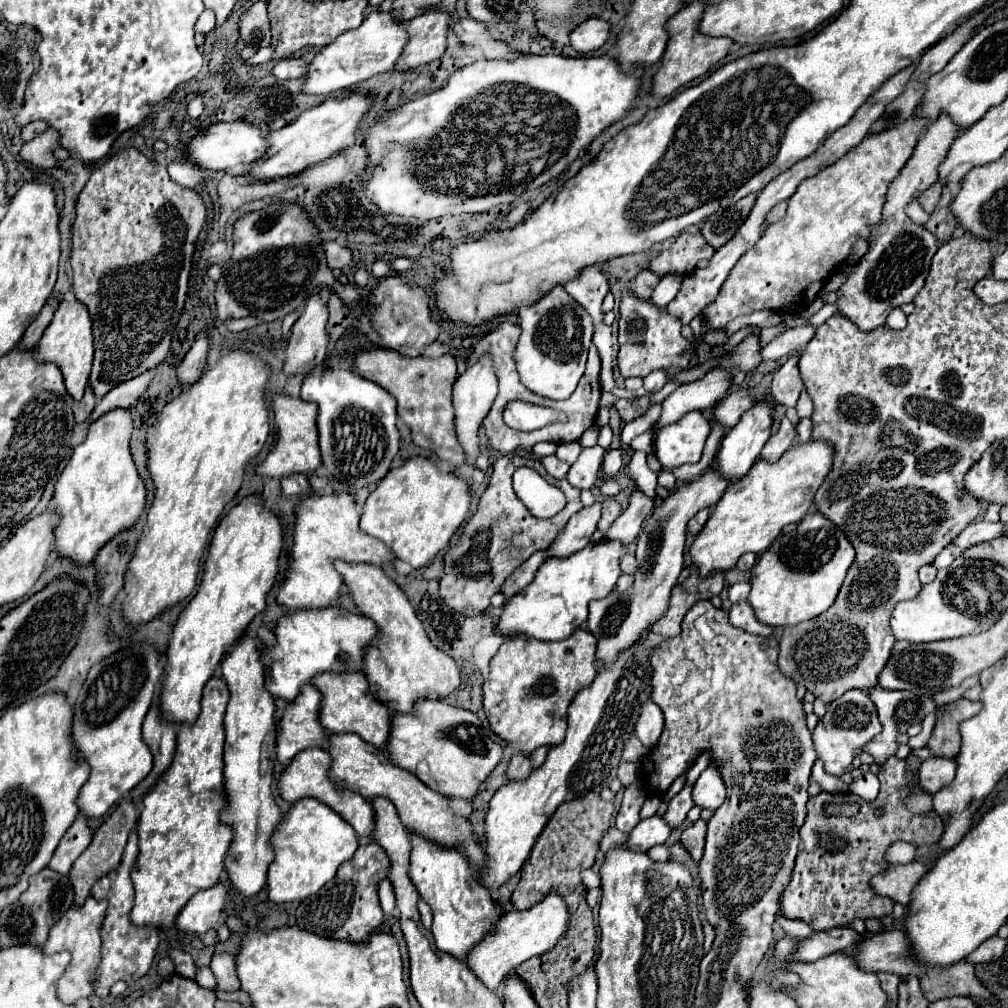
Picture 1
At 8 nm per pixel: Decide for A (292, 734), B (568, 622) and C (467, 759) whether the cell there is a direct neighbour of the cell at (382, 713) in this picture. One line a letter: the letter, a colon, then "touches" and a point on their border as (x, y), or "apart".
A: touches (319, 706)
B: apart
C: touches (388, 731)

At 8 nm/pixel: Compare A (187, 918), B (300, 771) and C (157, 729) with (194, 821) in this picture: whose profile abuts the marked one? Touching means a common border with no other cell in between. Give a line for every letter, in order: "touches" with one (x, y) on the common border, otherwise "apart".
A: touches (192, 896)
B: apart
C: touches (169, 764)

